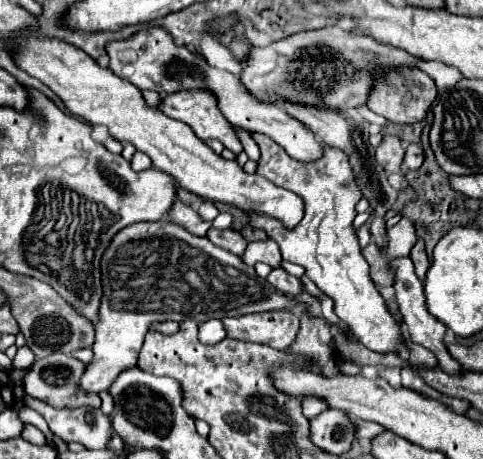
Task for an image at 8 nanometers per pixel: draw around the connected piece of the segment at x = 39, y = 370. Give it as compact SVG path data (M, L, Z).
M51 353L43 359L35 359L23 379L25 391L29 397L45 401L47 405L51 405L55 409L69 409L69 407L81 407L81 405L99 407L101 399L97 393L83 393L83 389L79 389L83 369L85 369L85 363L81 363L73 355L65 355L65 353Z

